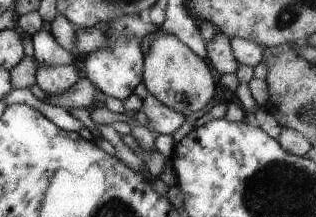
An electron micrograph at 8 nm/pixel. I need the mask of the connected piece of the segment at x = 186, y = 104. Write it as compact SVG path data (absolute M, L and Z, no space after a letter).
M161 33L151 41L149 51L144 56L142 81L149 94L169 109L185 116L207 107L217 91L209 65L201 57L197 57L181 38L171 33Z

